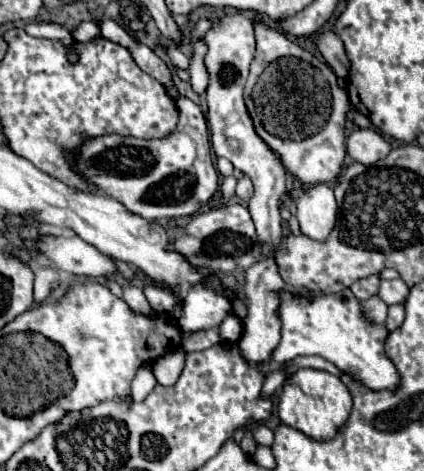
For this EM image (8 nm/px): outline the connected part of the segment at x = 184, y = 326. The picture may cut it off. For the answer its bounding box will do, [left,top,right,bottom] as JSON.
[175,284,231,332]

